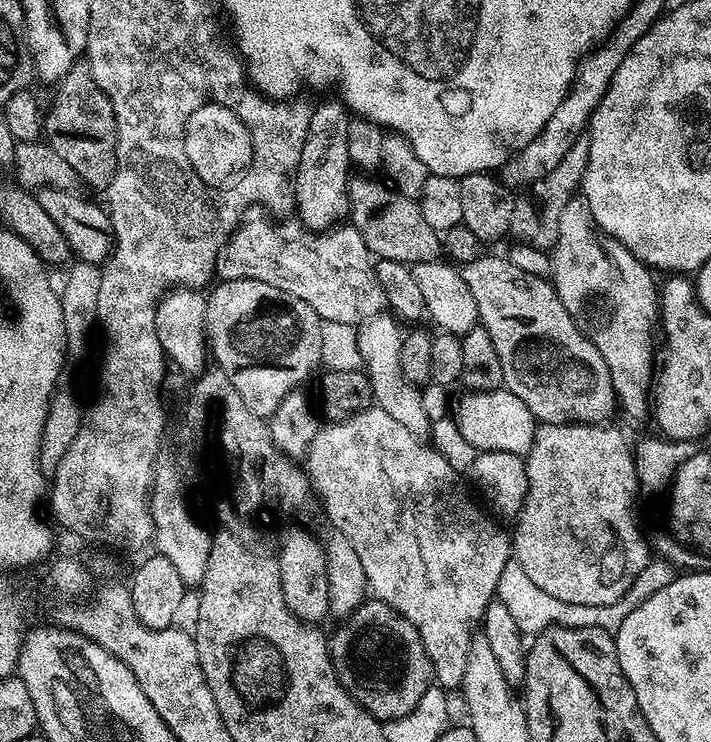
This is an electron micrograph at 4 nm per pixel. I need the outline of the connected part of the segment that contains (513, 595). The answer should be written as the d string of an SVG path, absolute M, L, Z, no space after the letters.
M656 558L641 570L638 578L634 578L626 594L618 598L616 602L610 602L610 606L574 606L570 602L562 602L558 598L553 598L552 595L546 594L546 590L538 590L538 586L530 582L522 566L509 562L502 570L502 578L498 578L496 596L505 604L506 609L510 610L510 615L518 627L528 634L545 632L547 628L601 628L615 634L618 626L626 622L626 614L630 614L630 610L642 606L642 602L646 602L650 594L662 590L662 586L676 579L677 575L677 569L667 560Z

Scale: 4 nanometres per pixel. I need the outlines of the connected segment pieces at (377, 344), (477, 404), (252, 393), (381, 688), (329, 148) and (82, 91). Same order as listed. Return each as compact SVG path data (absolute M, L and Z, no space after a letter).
M381 314L364 321L356 329L358 351L361 354L363 371L367 372L368 381L372 387L375 407L386 410L386 414L390 414L390 418L395 418L401 426L406 426L406 430L410 430L410 434L424 438L429 435L430 421L425 408L422 407L421 389L410 383L402 370L400 351L404 336L402 331L400 332L399 326L401 327L388 314Z
M503 386L498 390L490 390L489 392L468 392L464 394L464 397L457 404L455 401L454 419L462 437L477 453L506 451L507 454L516 455L521 458L527 457L538 427L536 417L530 414L530 410L526 410L526 402L522 402L522 398L510 394L508 389Z
M220 280L211 291L207 293L208 305L204 319L204 331L208 338L211 359L215 367L221 368L226 378L230 378L246 410L261 418L271 418L278 410L282 398L304 386L300 384L306 383L311 378L312 371L321 367L320 316L314 314L314 310L310 310L310 306L302 302L302 298L294 298L278 290L278 286L269 286L267 282Z
M375 598L365 599L337 624L336 633L331 633L328 641L328 653L341 686L375 720L387 722L410 714L418 706L418 698L434 684L432 663L418 630L402 614Z
M333 98L324 100L312 108L312 116L308 119L306 142L302 142L302 158L298 162L294 187L296 190L295 211L301 224L318 233L339 225L349 215L348 181L350 179L350 161L346 134L350 130L350 113L343 100Z
M87 63L77 64L57 80L52 105L47 105L42 116L42 132L46 143L52 147L58 158L63 158L74 170L81 185L106 190L116 173L116 119L110 98L94 82Z

